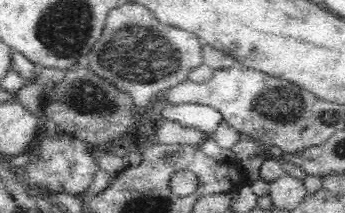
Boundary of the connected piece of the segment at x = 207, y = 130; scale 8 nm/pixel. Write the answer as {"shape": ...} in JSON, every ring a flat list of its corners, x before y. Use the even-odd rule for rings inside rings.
{"shape":[[198,103,167,104,161,109,160,120,177,121,180,125,195,128,205,134,214,134,219,123,224,121,221,112,210,105]]}

